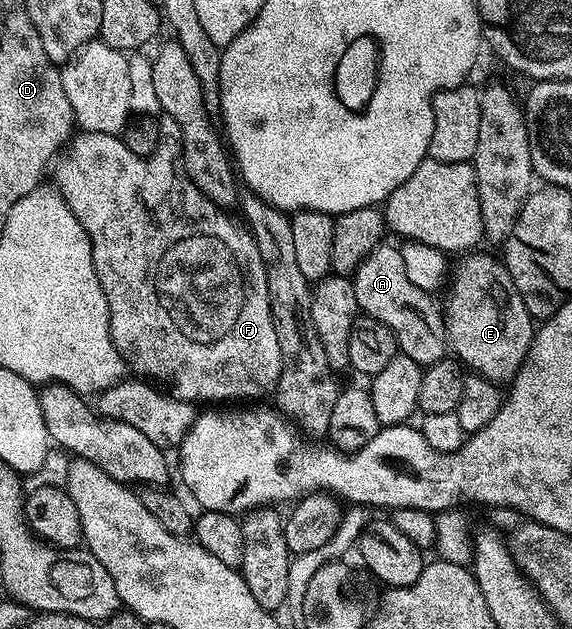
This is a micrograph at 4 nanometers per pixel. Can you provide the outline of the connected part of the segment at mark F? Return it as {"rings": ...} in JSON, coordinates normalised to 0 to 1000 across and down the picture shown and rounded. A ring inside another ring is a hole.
{"rings":[[[285,183],[276,188],[280,221],[273,238],[259,250],[241,250],[215,226],[213,216],[199,211],[149,211],[140,210],[115,238],[114,248],[101,258],[94,270],[96,288],[105,310],[128,342],[149,361],[159,375],[159,397],[166,413],[170,440],[177,444],[177,456],[184,463],[184,475],[191,482],[191,510],[194,514],[194,537],[201,550],[217,564],[217,572],[238,587],[238,595],[255,596],[273,607],[294,606],[297,630],[309,638],[369,638],[362,641],[404,641],[409,631],[425,634],[460,634],[456,631],[479,626],[491,583],[495,582],[495,560],[491,545],[484,545],[484,526],[477,520],[477,501],[470,488],[470,456],[467,455],[467,426],[456,412],[456,399],[449,399],[446,375],[439,372],[430,356],[416,355],[402,345],[395,331],[376,326],[330,285],[320,270],[320,221],[316,202],[309,189]]]}

